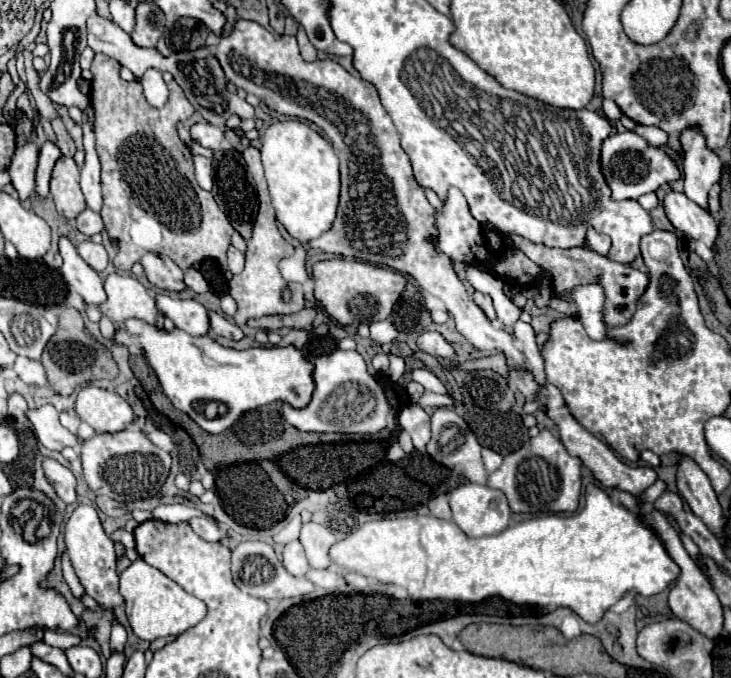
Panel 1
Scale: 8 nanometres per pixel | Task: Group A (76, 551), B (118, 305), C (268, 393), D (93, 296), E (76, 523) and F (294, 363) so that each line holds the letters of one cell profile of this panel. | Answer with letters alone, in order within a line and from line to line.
A E
B
C F
D

